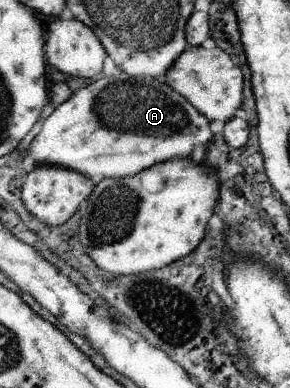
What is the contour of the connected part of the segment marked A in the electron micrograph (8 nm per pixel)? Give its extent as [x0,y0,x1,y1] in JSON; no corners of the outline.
[26,72,210,183]

